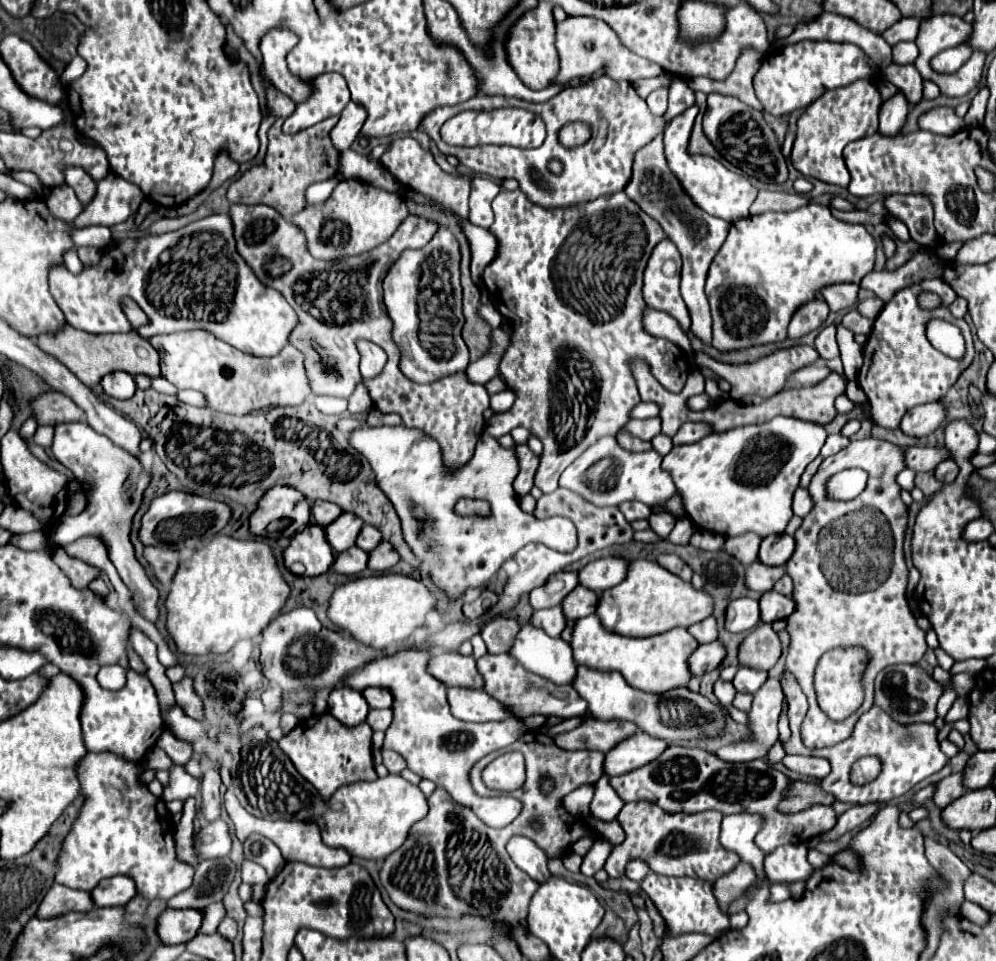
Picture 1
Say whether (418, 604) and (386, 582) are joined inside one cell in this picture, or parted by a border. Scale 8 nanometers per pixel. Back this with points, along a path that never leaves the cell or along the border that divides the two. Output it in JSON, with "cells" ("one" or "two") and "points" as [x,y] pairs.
{"cells":"one","points":[[401,598]]}

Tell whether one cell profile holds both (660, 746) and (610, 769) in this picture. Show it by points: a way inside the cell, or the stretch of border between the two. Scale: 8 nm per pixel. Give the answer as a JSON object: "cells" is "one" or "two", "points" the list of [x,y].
{"cells":"one","points":[[612,765]]}

